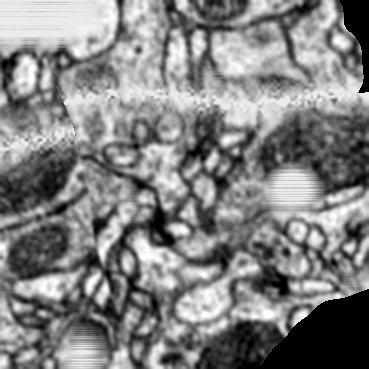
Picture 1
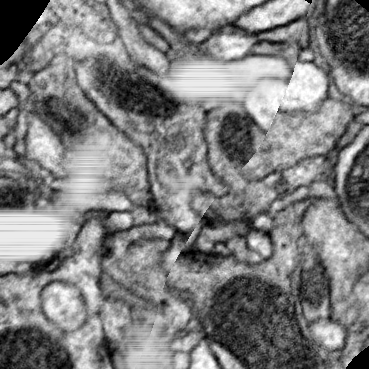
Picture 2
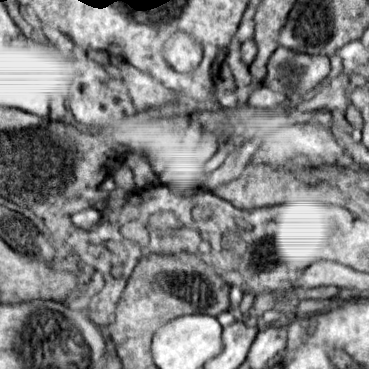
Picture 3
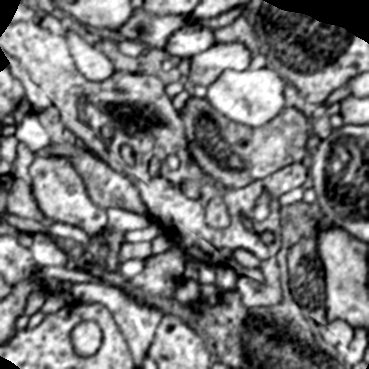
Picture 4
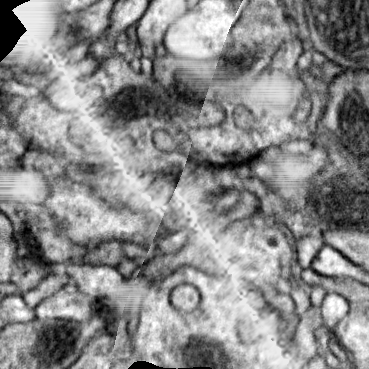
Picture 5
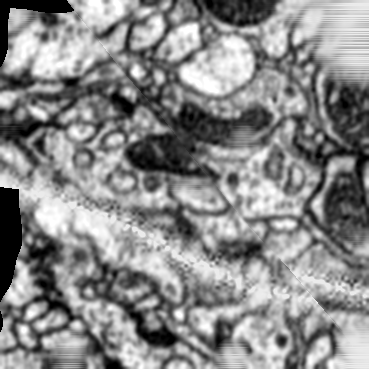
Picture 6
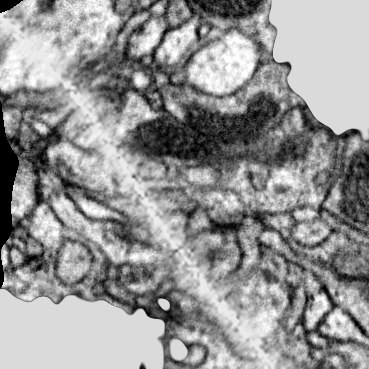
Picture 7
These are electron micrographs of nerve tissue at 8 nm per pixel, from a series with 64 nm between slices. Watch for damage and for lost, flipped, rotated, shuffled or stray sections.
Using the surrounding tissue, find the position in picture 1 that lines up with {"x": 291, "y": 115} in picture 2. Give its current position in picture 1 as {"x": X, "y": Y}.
{"x": 122, "y": 37}

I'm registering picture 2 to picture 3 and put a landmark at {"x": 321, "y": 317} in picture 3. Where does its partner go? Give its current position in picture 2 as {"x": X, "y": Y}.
{"x": 175, "y": 23}

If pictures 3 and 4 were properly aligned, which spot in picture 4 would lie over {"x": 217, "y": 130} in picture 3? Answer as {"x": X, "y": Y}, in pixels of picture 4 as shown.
{"x": 107, "y": 260}

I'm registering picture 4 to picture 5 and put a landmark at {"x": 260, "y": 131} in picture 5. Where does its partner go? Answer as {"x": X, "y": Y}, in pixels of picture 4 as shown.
{"x": 224, "y": 231}

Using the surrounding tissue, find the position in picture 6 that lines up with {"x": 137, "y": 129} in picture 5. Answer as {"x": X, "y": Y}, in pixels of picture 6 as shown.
{"x": 153, "y": 179}

